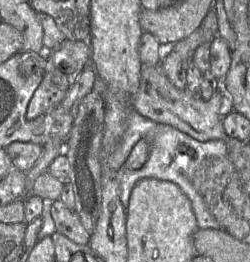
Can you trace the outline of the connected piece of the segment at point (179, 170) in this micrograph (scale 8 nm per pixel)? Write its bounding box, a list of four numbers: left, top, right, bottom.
[107,108,228,230]

